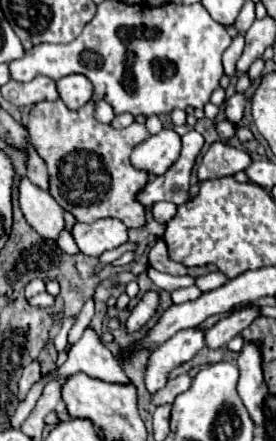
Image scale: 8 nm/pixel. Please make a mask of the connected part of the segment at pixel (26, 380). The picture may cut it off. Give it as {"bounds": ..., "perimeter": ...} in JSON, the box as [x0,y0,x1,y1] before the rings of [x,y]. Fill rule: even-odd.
{"bounds":[18,362,40,402],"perimeter":[[[32,362],[32,364],[28,364],[24,368],[24,374],[20,376],[20,382],[18,382],[18,402],[22,402],[26,398],[28,390],[38,380],[40,380],[40,364],[38,362]]]}

